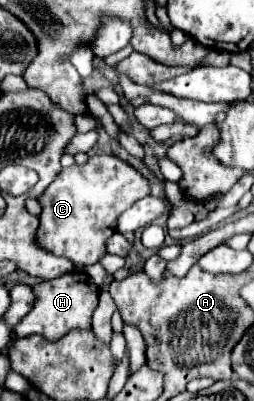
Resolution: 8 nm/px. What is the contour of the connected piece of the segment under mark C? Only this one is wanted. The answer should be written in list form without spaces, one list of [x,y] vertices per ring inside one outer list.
[[[94,155],[88,159],[86,165],[74,165],[70,169],[64,169],[56,181],[52,181],[44,195],[38,199],[42,205],[40,213],[40,227],[38,227],[38,243],[46,247],[48,251],[56,255],[68,257],[72,263],[92,265],[106,253],[106,239],[116,231],[116,221],[122,211],[132,207],[138,199],[146,197],[150,193],[148,181],[128,163],[120,161],[112,155]]]

